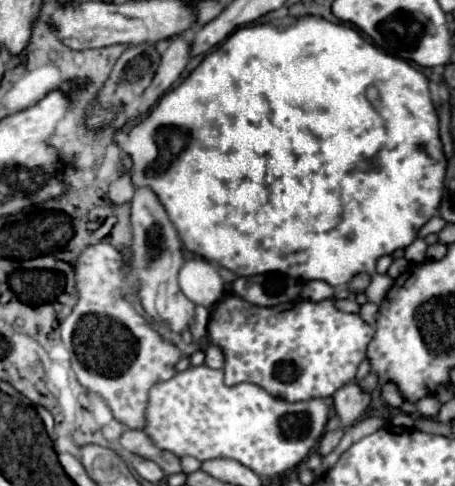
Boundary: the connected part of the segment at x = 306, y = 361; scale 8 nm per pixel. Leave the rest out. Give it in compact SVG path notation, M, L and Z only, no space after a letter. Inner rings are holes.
M225 292L211 310L207 340L225 354L225 384L243 382L265 388L273 398L303 402L309 398L329 398L355 378L365 348L375 328L357 314L335 308L333 300L297 300L293 308L261 308L237 294Z

